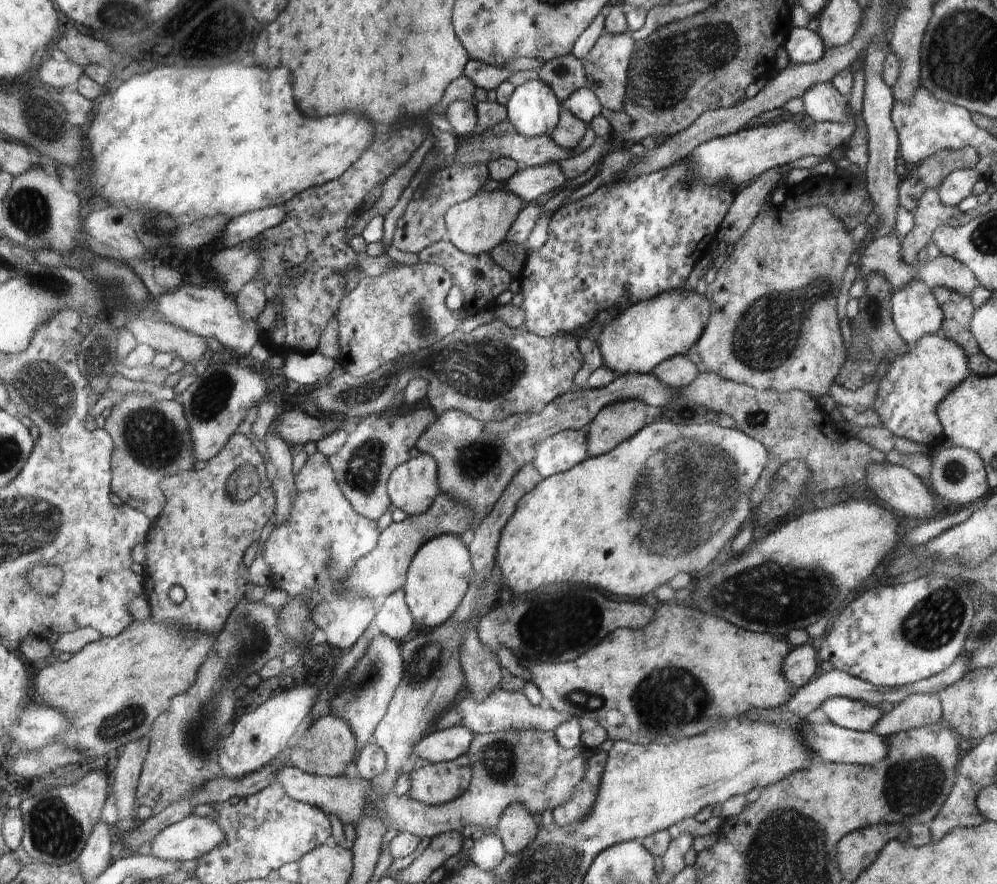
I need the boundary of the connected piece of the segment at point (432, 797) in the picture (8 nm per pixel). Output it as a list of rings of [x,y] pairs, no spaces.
[[[467,753],[453,761],[441,763],[431,763],[417,757],[416,768],[409,772],[410,790],[407,795],[425,805],[444,805],[468,792],[472,778],[472,761],[468,758]]]

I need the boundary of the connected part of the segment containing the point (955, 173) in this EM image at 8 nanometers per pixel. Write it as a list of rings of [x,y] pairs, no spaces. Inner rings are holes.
[[[977,167],[953,170],[936,188],[942,204],[949,207],[960,204],[964,198],[972,194],[972,188],[980,178]]]

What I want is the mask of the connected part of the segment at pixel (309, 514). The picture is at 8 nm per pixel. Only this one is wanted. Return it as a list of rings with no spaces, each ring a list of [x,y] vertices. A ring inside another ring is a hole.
[[[320,451],[308,456],[305,464],[301,468],[298,475],[295,476],[295,483],[297,486],[297,499],[294,501],[292,510],[289,514],[289,519],[281,527],[274,527],[270,533],[266,544],[264,544],[264,560],[266,564],[270,567],[271,576],[268,580],[270,582],[270,587],[278,587],[281,590],[286,590],[290,597],[301,597],[305,599],[305,602],[309,604],[310,614],[312,614],[312,622],[316,626],[317,631],[321,633],[321,638],[327,640],[332,646],[340,648],[341,650],[348,651],[352,649],[354,644],[364,636],[364,632],[369,628],[371,624],[376,620],[376,612],[374,611],[374,600],[366,597],[357,597],[352,593],[347,593],[346,589],[343,589],[343,583],[346,582],[346,579],[349,577],[350,571],[354,568],[354,565],[357,564],[358,560],[372,552],[378,544],[378,536],[381,536],[378,526],[376,526],[376,521],[373,519],[366,518],[365,516],[358,514],[351,502],[346,500],[344,493],[340,490],[338,483],[336,482],[336,477],[332,467],[329,465],[329,459],[325,454],[322,454]]]

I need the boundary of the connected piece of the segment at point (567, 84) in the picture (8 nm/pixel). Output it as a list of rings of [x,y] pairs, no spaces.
[[[572,52],[554,57],[538,70],[539,79],[551,86],[556,98],[562,103],[573,92],[586,86],[587,76],[583,63]]]

